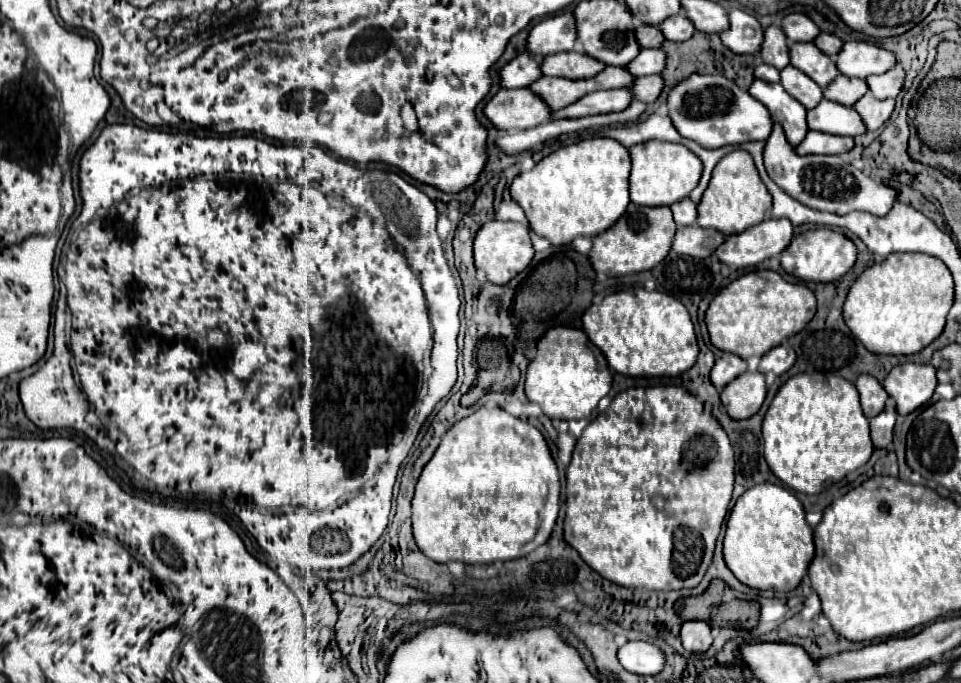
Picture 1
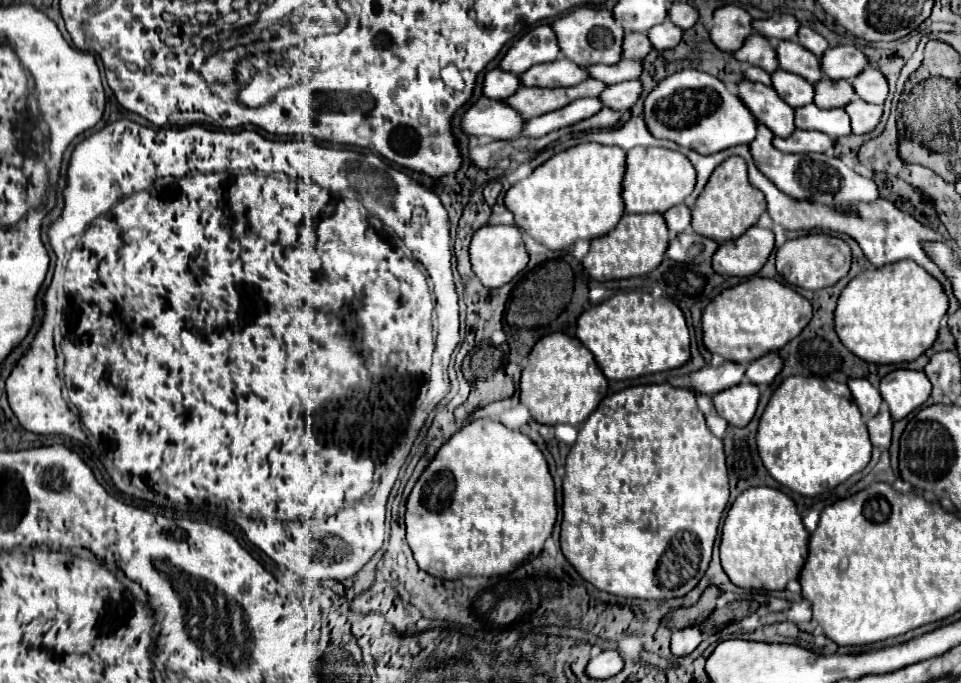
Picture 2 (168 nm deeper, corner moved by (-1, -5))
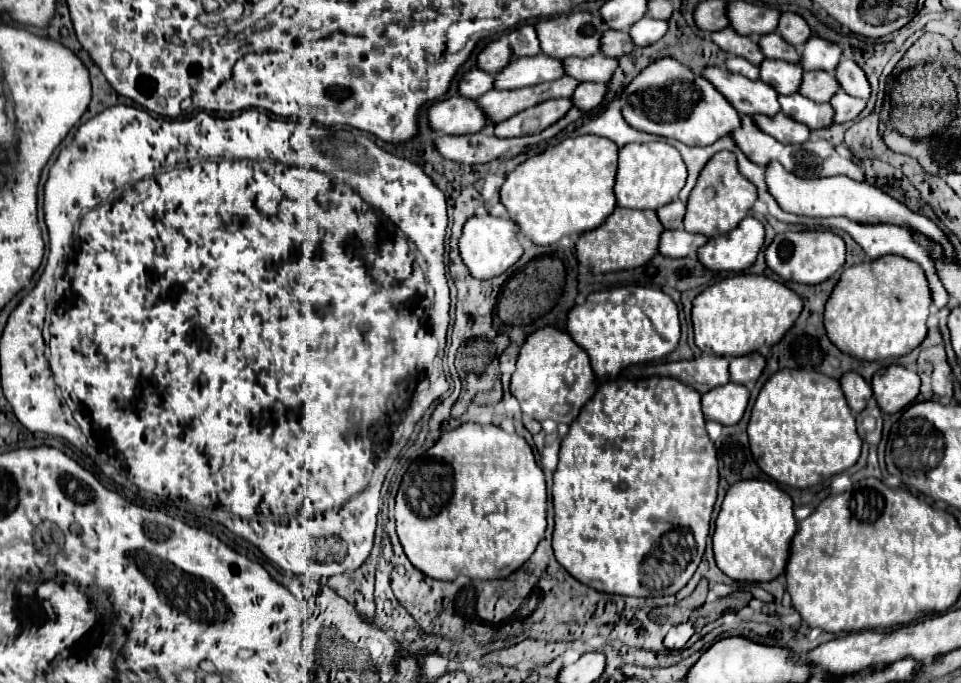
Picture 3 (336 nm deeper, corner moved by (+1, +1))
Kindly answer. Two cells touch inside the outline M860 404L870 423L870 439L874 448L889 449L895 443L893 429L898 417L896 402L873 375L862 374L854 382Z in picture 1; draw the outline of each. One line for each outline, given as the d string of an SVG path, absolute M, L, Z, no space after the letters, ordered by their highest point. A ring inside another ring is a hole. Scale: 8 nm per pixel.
M866 374L859 375L854 384L860 395L860 404L865 417L871 420L879 415L890 396L884 388L884 384L881 384L873 375Z
M889 396L883 411L869 420L870 439L874 448L889 449L889 447L891 447L891 445L889 446L889 443L895 443L895 440L893 439L893 429L897 417L896 402Z

